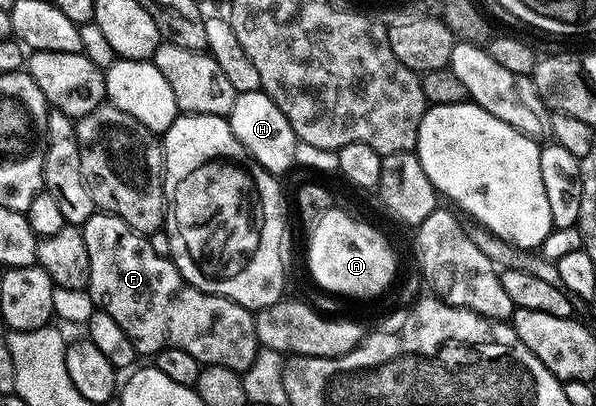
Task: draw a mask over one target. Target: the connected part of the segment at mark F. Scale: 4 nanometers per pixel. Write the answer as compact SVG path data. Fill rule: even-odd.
M95 212L80 227L83 244L87 248L89 261L89 285L87 287L94 307L103 309L131 340L138 355L156 356L160 350L183 348L191 352L195 360L207 366L222 366L238 372L247 371L255 364L259 351L257 341L257 319L254 311L235 304L235 300L224 298L219 292L208 294L208 289L189 281L179 272L174 259L155 252L146 235L133 230L119 216L108 212Z

